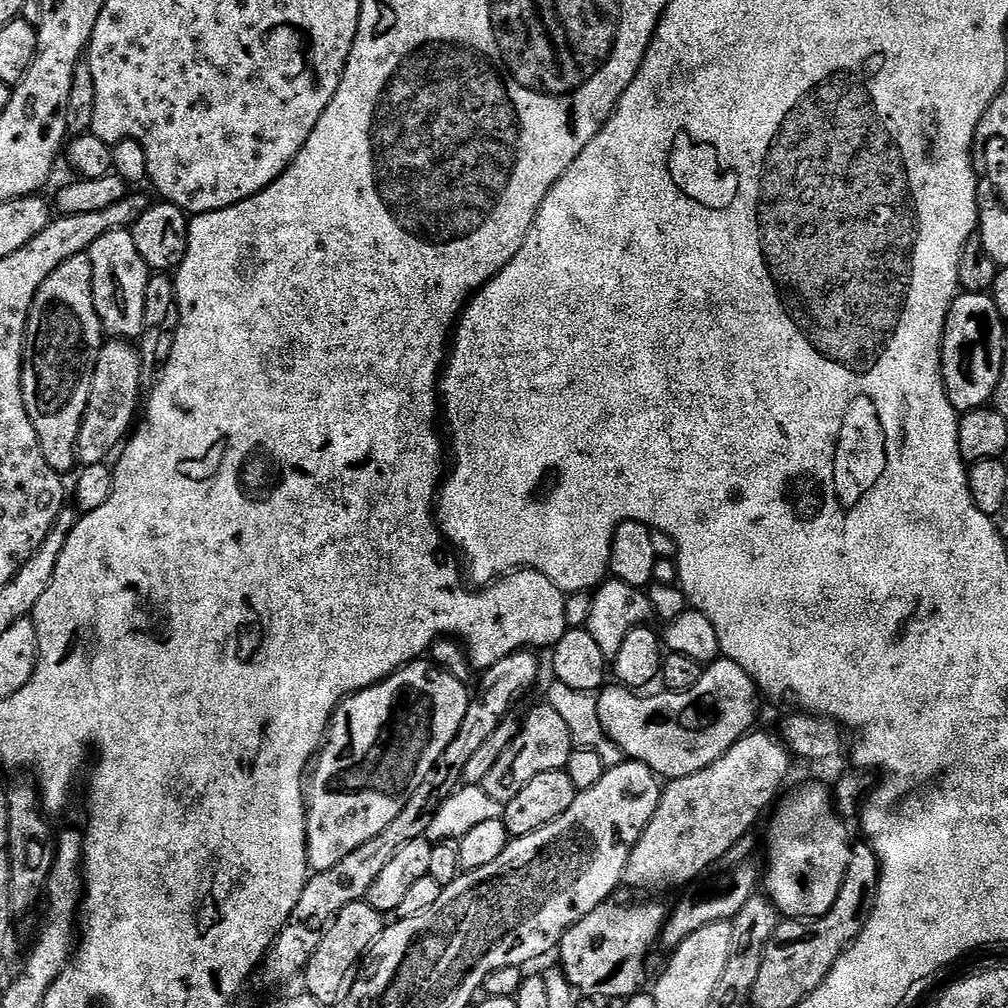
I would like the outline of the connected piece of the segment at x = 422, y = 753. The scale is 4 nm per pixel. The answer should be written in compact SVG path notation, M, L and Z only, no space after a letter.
M421 658L399 668L382 682L348 696L336 707L324 743L306 780L308 867L313 873L338 866L346 854L354 854L354 850L370 842L370 838L378 838L378 834L382 834L382 830L402 814L402 806L414 798L414 790L422 786L442 750L454 742L458 726L462 726L462 718L466 718L470 699L468 686L447 668Z

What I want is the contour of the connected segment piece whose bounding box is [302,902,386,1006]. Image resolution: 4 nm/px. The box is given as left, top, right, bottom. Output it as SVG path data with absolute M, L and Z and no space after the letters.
M367 902L346 906L346 910L342 910L332 921L332 925L322 938L322 943L318 945L318 950L314 950L314 958L310 958L307 968L302 973L306 992L325 1006L339 1005L350 977L372 951L374 942L382 935L385 927L385 913L374 910Z

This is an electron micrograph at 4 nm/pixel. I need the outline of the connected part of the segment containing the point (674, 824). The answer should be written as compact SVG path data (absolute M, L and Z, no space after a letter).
M753 730L743 736L706 770L698 770L698 774L670 780L663 785L658 810L654 810L654 818L650 818L628 859L624 871L627 887L691 885L743 836L749 835L756 819L777 803L780 787L794 760L779 735L772 733L771 736L760 731Z

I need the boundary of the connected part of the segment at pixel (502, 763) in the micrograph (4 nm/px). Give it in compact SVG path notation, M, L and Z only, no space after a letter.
M547 702L541 703L541 708L532 708L528 717L522 720L520 732L506 746L502 758L494 762L494 770L486 774L482 787L494 802L504 805L510 802L520 791L522 786L527 786L538 774L546 774L546 770L567 769L570 754L573 750L572 735L566 726L566 721L558 714L558 710L551 708Z

